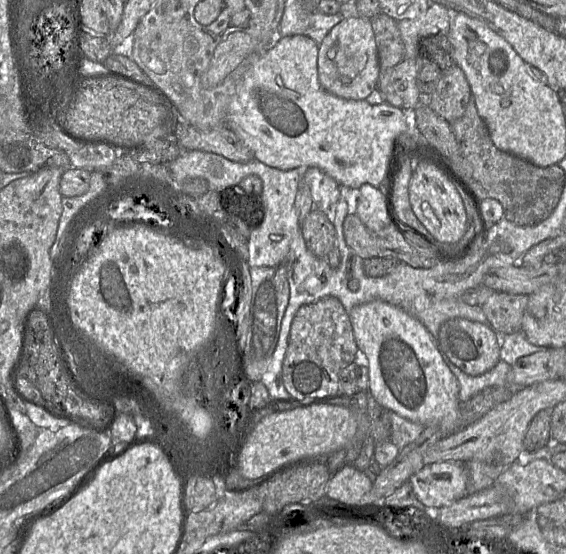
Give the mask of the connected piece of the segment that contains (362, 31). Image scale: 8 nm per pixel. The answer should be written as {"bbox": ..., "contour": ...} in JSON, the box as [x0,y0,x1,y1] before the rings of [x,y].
{"bbox":[317,17,379,100],"contour":[[[343,17],[318,44],[317,70],[323,89],[335,96],[366,100],[379,82],[379,59],[374,32],[363,17]]]}

